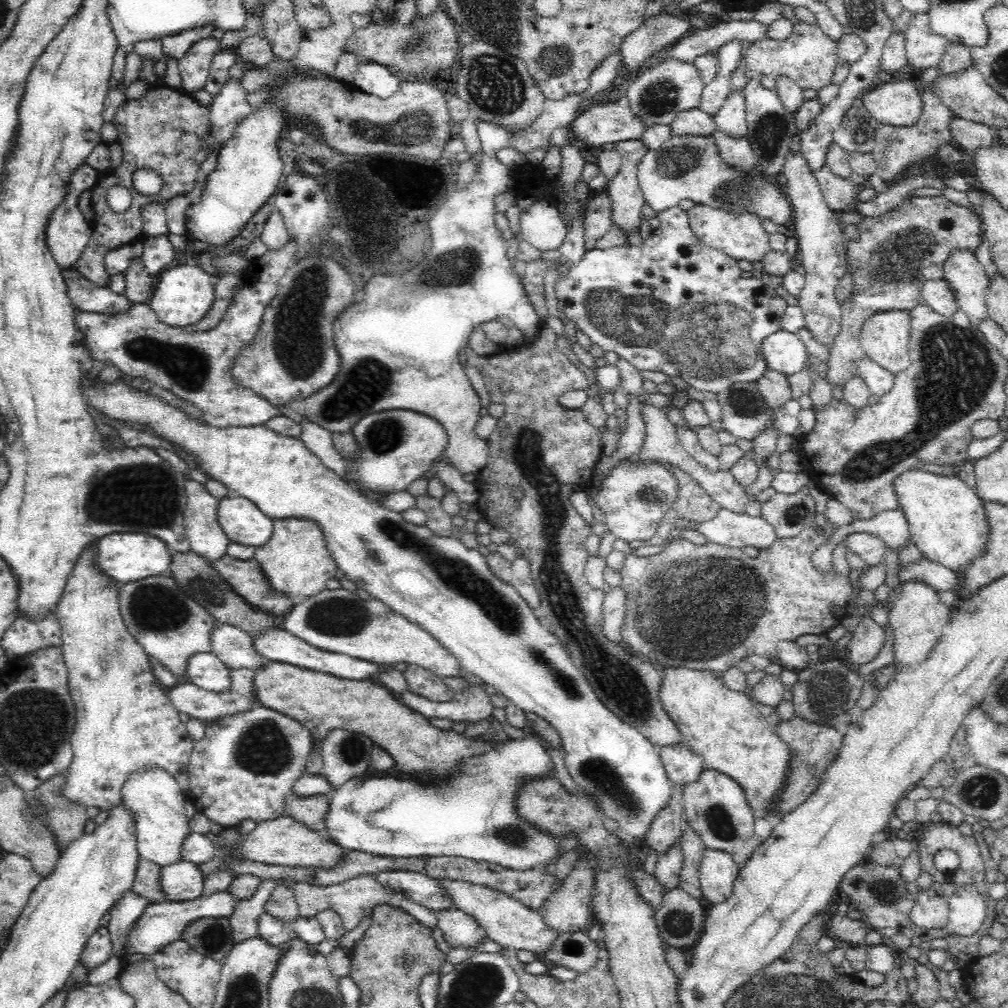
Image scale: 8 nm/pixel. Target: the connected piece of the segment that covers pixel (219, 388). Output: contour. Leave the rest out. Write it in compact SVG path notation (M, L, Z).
M289 240L288 244L284 246L284 250L266 251L262 256L250 261L249 269L242 274L242 286L231 298L216 328L212 328L208 332L188 334L183 332L181 327L166 326L166 324L160 322L160 319L152 312L150 305L145 302L130 304L130 308L124 314L114 314L114 316L76 310L73 314L73 328L83 336L85 350L89 352L96 365L105 364L105 366L117 368L119 372L130 376L130 378L148 379L149 382L171 392L178 399L194 405L198 411L202 412L202 420L211 424L211 426L228 428L228 426L254 427L264 425L272 418L283 415L284 409L271 404L260 393L256 393L254 389L242 385L234 377L232 368L234 368L236 358L246 350L246 346L250 346L254 342L258 328L262 324L264 312L268 308L270 300L276 296L279 280L282 280L282 276L294 263L297 250L297 246L294 246L293 241Z

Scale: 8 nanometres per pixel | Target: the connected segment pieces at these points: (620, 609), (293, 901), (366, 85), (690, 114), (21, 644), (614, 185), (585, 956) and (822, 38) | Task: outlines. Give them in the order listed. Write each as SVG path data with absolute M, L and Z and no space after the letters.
M612 588L608 594L605 594L601 613L603 614L602 634L616 646L621 645L620 631L625 615L624 593L621 588Z
M289 884L274 885L264 911L282 925L296 923L300 911L295 890Z
M376 62L360 63L360 66L357 66L352 87L386 100L401 87L403 81L402 76L387 66L376 64Z
M692 108L688 112L680 112L669 124L671 136L713 136L717 130L712 116L708 116L699 108Z
M48 614L40 622L27 622L16 617L4 633L1 645L8 661L42 648L61 647L61 624L54 614Z
M639 140L616 143L614 149L621 154L621 167L604 188L609 200L610 221L628 238L640 225L646 225L641 218L645 202L637 181L637 166L648 150Z
M586 930L562 933L554 943L553 950L542 956L546 960L577 974L586 974L596 967L601 946L590 939Z
M799 21L793 24L792 33L786 40L770 39L768 36L753 42L742 52L742 58L733 71L742 72L746 82L760 81L763 77L773 81L784 78L796 83L802 90L811 88L819 91L833 84L833 75L838 64L835 55L835 41L824 34L816 24Z

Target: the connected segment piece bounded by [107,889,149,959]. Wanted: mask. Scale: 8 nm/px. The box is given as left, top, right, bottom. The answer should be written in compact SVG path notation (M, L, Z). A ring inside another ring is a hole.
M131 889L126 890L116 902L112 903L112 908L108 912L110 920L108 920L107 930L115 956L121 959L126 957L124 953L125 936L148 906L147 898L134 893Z

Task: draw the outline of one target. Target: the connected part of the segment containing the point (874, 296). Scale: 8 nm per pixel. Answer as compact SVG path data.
M941 196L916 197L909 203L905 201L899 204L895 211L882 214L877 217L862 217L857 222L858 239L845 241L847 250L848 268L854 277L852 294L841 304L842 326L840 334L836 336L834 348L830 350L828 358L829 370L826 374L830 385L844 386L854 376L856 362L865 357L865 352L859 345L861 328L864 321L876 313L910 310L922 302L921 286L927 280L940 280L943 278L943 264L948 258L949 252L957 248L972 249L982 242L982 223L978 215L974 215L968 208L957 206L948 202Z

